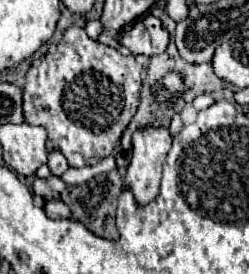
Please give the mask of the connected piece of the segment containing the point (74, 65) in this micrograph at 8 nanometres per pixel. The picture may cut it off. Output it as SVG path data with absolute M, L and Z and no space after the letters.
M71 26L65 30L61 42L27 72L27 84L23 88L25 122L43 126L47 130L47 152L61 152L71 168L95 166L113 152L121 140L121 134L127 130L131 118L135 116L143 84L141 74L143 68L135 62L135 56L123 56L119 50L91 40L83 28Z

